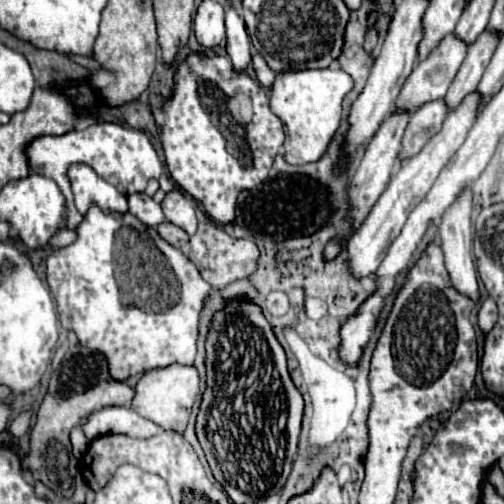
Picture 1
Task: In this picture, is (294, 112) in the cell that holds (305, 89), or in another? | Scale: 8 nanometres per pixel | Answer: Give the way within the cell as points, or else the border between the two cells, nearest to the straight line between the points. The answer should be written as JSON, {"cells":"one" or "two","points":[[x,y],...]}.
{"cells":"one","points":[[296,101]]}

